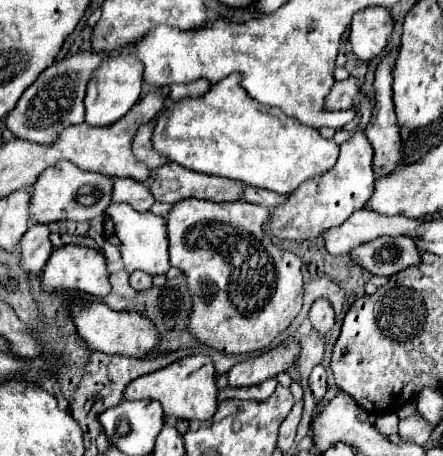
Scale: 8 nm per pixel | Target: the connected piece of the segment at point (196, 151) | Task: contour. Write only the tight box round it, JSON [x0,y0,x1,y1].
[151,73,339,195]

